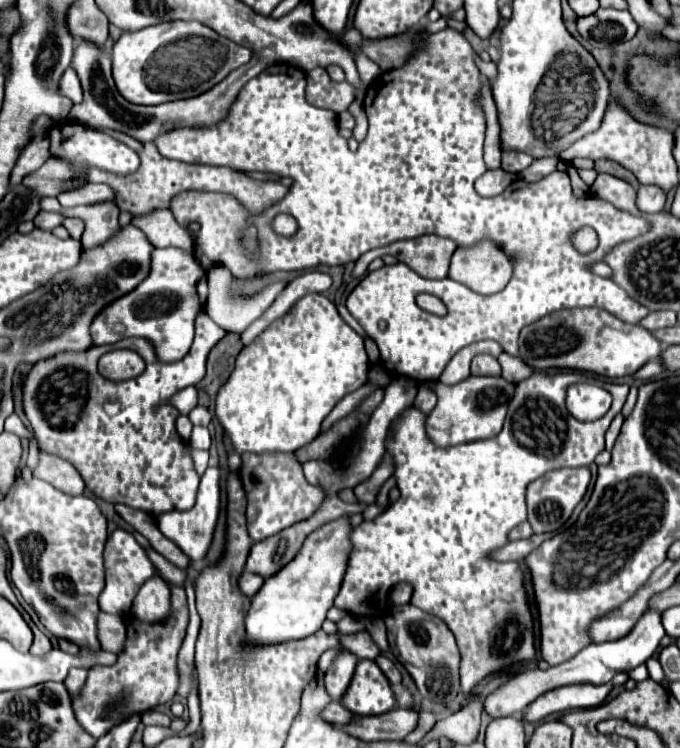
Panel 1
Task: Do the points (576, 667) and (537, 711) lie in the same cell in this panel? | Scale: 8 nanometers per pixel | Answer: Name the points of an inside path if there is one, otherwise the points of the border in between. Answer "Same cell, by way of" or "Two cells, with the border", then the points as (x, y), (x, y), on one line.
Two cells, with the border (523, 718), (527, 706), (535, 702), (545, 692), (549, 692), (549, 690), (583, 682), (592, 682), (598, 685)

